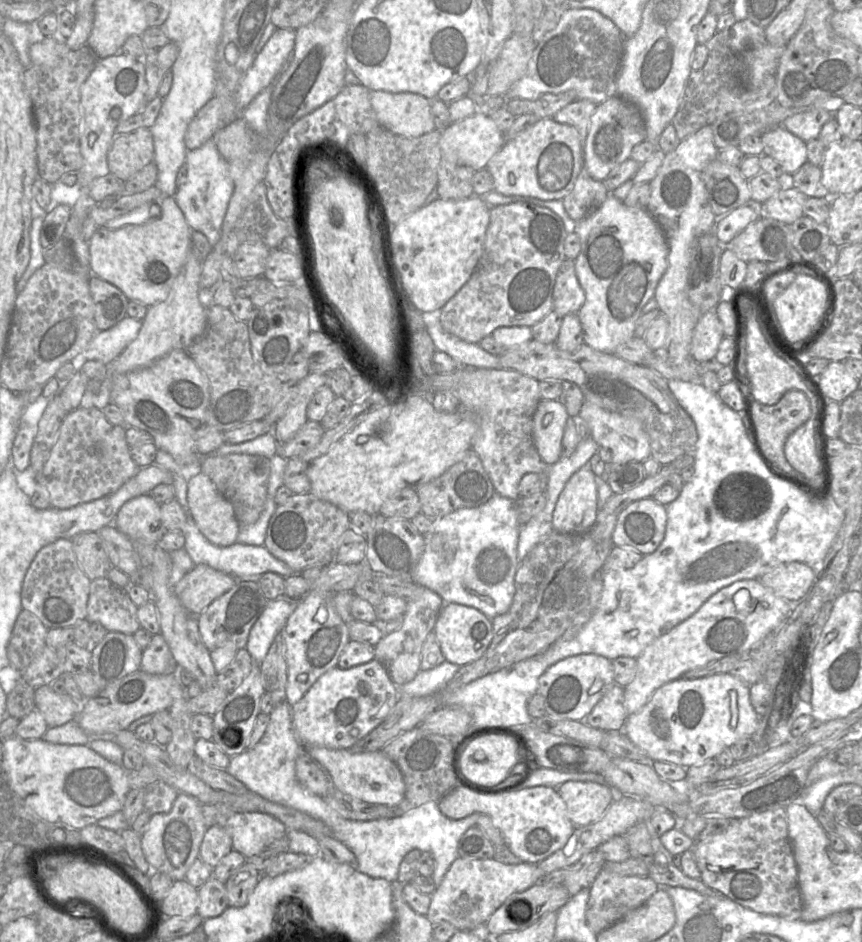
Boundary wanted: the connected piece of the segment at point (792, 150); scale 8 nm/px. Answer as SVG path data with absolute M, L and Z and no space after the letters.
M783 125L767 130L761 135L763 154L775 159L786 174L793 175L807 160L807 146L798 136Z

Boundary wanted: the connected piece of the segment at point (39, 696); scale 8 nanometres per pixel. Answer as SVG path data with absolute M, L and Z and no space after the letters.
M50 685L35 689L35 703L36 709L42 713L48 728L75 720L80 711L80 705L68 694L57 694Z

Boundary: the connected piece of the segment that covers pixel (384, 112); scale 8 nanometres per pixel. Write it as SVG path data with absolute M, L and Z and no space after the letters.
M374 90L370 101L378 123L394 134L415 138L436 129L431 100L420 94Z

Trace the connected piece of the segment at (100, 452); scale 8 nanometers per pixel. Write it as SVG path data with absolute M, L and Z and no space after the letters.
M81 405L65 417L38 483L49 492L50 507L68 509L115 492L140 468L131 458L126 428L109 422L102 410Z

